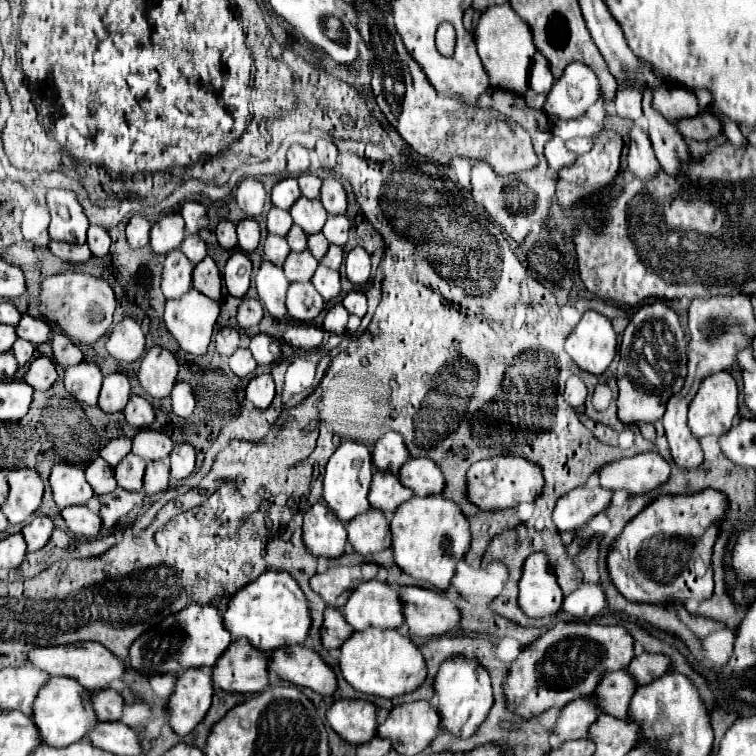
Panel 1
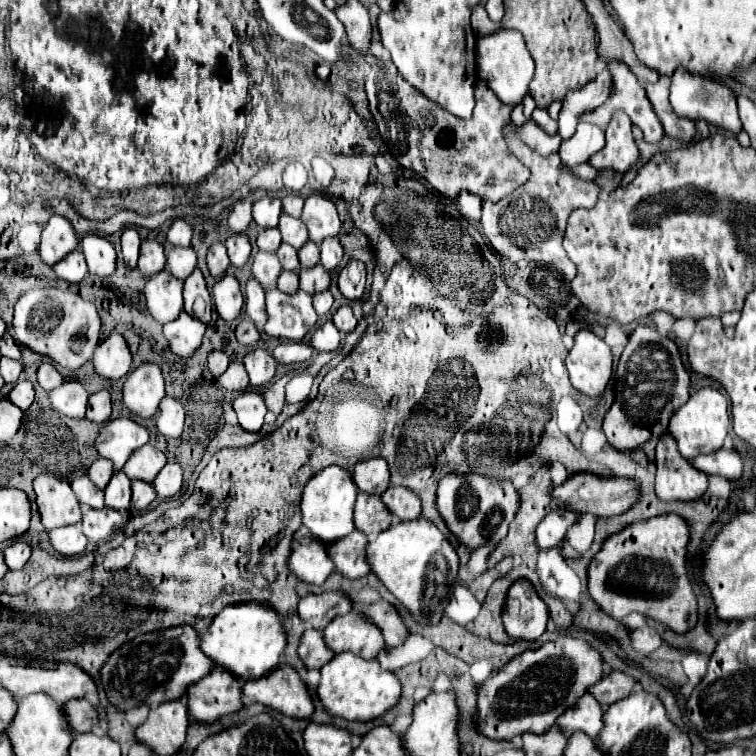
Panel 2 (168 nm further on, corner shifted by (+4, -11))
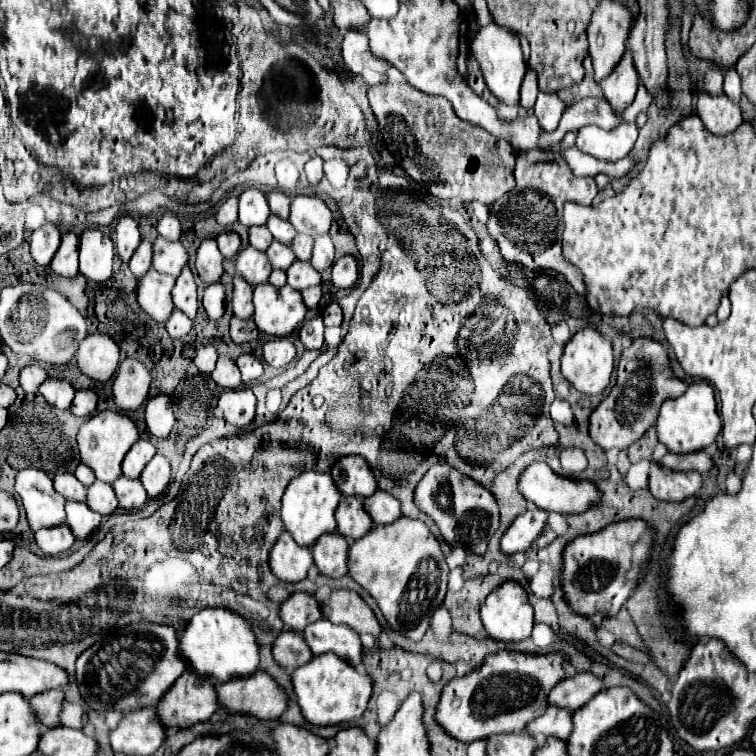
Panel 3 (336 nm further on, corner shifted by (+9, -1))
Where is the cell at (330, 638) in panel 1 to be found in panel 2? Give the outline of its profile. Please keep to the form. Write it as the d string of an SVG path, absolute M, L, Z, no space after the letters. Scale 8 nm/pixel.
M306 629L304 631L302 643L298 647L298 653L300 653L300 657L304 659L304 663L310 669L320 669L322 665L326 665L336 655L334 651L330 651L326 647L326 641L322 639L322 633L320 631L314 631L314 629Z

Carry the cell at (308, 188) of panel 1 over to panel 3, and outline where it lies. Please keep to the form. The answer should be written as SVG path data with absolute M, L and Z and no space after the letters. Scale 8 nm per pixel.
M279 191L267 193L267 203L269 203L273 215L277 215L277 217L281 217L281 219L287 219L287 217L289 217L289 205L291 205L289 195L279 193Z

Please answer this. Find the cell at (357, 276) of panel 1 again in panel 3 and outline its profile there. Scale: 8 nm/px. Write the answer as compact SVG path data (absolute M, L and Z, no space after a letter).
M345 255L335 261L331 281L339 289L351 289L357 281L357 261L351 255Z

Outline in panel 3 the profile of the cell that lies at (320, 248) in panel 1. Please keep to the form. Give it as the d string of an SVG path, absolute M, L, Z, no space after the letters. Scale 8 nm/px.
M297 235L291 243L291 249L299 261L309 261L311 249L313 249L313 239L309 235Z

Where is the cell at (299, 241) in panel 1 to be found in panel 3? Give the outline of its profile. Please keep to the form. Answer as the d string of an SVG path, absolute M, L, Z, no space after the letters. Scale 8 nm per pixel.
M273 241L265 253L267 253L269 263L273 265L273 269L283 269L285 271L295 261L295 255L293 255L291 247L289 245L283 245L279 241Z

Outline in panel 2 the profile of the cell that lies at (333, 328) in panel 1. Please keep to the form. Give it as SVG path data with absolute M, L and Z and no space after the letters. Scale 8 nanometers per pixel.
M326 321L326 323L322 323L322 325L314 331L314 335L312 335L312 339L310 339L310 345L312 345L314 349L318 349L318 351L338 349L338 345L340 345L340 331L334 327L332 321Z

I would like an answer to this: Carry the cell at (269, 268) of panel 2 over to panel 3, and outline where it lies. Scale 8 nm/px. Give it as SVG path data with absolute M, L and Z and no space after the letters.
M245 247L243 251L239 251L235 267L237 267L237 273L245 281L249 281L251 287L265 283L271 273L271 265L269 265L267 255L263 251L253 249L253 247Z

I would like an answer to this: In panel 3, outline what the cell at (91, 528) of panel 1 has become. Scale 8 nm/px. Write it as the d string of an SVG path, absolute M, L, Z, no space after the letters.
M63 523L63 525L57 525L57 527L51 527L51 529L41 529L35 533L35 543L37 547L49 555L49 557L55 557L55 555L61 555L65 551L71 549L71 545L75 543L75 537L73 533L69 531L69 527Z

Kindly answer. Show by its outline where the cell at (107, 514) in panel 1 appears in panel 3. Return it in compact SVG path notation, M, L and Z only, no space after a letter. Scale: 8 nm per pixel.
M67 501L65 511L67 511L67 525L73 531L75 539L87 539L101 523L101 515L91 511L87 503Z

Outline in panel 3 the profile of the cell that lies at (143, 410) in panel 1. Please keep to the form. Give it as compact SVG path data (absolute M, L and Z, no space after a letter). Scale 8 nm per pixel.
M101 411L87 419L77 433L81 461L87 467L91 467L95 477L103 483L113 483L117 477L121 477L121 461L137 439L139 439L137 425L123 411Z

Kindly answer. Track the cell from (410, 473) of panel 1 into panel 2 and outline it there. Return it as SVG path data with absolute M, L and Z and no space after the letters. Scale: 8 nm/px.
M390 485L382 493L382 501L390 509L390 513L402 521L416 519L422 515L422 501L416 491L402 487L402 485Z

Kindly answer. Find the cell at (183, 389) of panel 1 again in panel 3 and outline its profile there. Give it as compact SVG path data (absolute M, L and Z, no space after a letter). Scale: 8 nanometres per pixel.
M157 395L151 397L145 405L145 425L147 431L159 439L169 437L171 429L173 429L175 417L173 417L173 409L171 409L171 401L167 395Z

